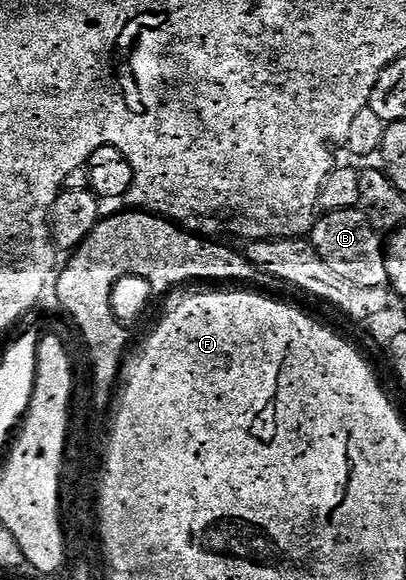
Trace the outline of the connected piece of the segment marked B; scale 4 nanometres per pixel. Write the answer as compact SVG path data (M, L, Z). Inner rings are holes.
M361 208L345 209L322 213L315 220L312 240L320 259L340 275L340 279L348 279L348 283L356 283L359 287L385 289L389 286L388 267L386 266L386 250L379 230L375 229Z

